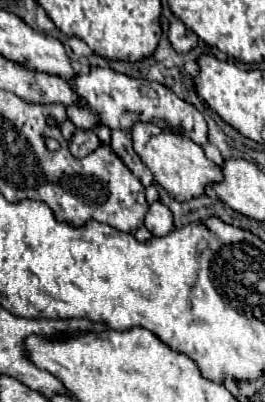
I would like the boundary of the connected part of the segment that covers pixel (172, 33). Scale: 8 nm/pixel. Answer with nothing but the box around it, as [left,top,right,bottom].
[169,20,197,52]

